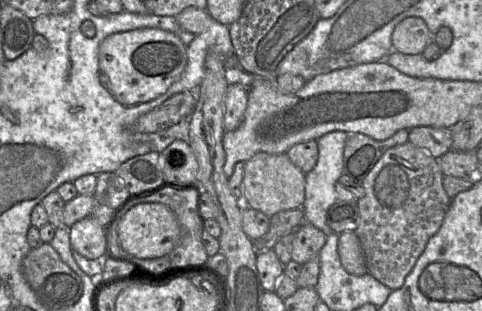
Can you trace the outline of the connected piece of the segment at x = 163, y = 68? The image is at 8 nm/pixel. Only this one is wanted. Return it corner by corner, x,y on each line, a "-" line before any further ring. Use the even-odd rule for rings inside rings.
142,28
115,33
99,46
99,69
110,81
110,93
124,106
149,102
164,94
182,75
187,64
187,46
174,33

